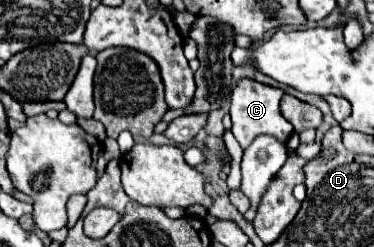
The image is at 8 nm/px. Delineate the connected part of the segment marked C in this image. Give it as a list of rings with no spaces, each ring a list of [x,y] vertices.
[[[247,77],[237,81],[237,85],[231,93],[231,131],[241,145],[241,149],[247,149],[257,135],[279,137],[279,141],[283,141],[283,143],[289,139],[289,135],[293,133],[293,125],[279,111],[281,97],[283,97],[283,91],[277,87],[263,85],[259,81],[247,79]]]

